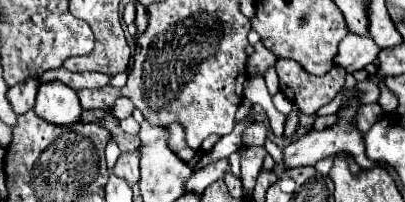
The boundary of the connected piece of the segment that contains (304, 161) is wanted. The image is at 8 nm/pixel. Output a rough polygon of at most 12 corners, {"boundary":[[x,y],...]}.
{"boundary":[[357,99],[325,131],[309,131],[283,149],[285,167],[315,165],[347,151],[363,169],[379,165],[363,153],[353,125]]}

